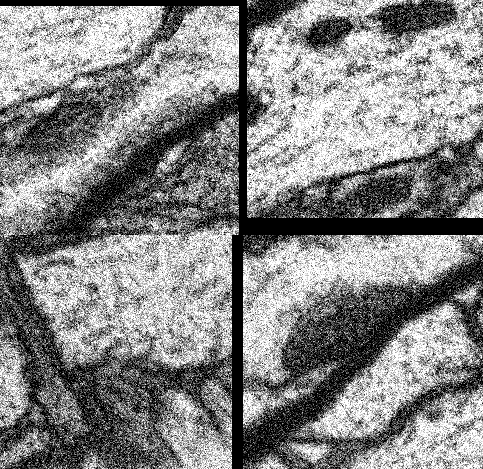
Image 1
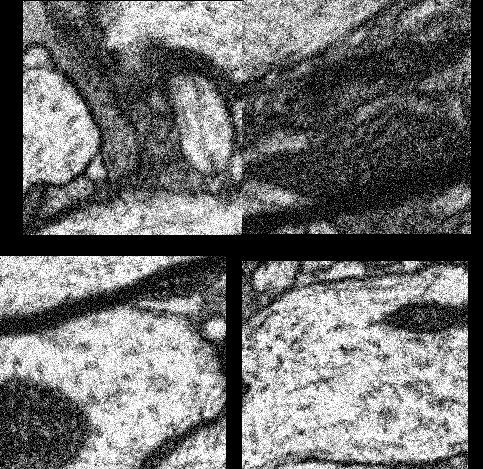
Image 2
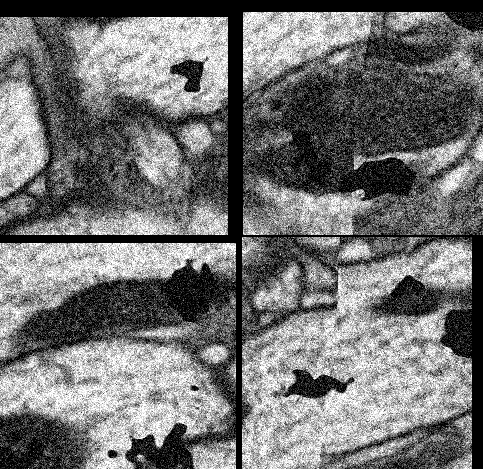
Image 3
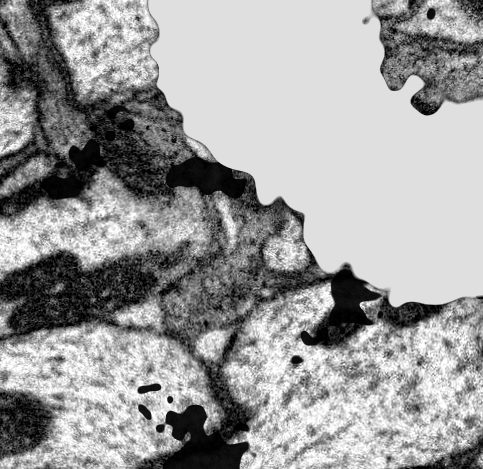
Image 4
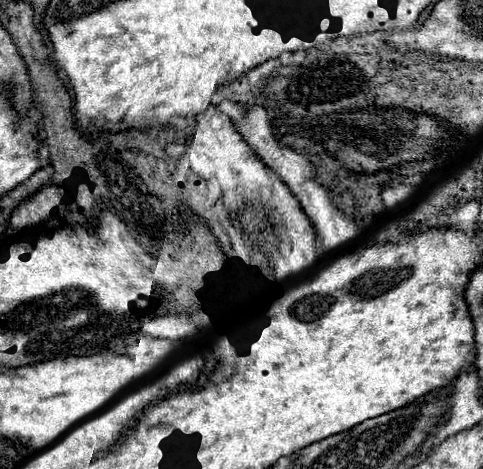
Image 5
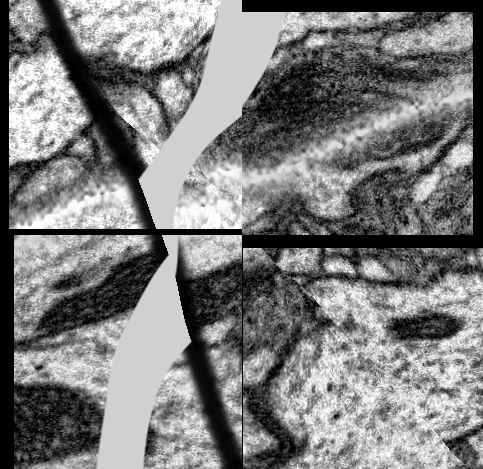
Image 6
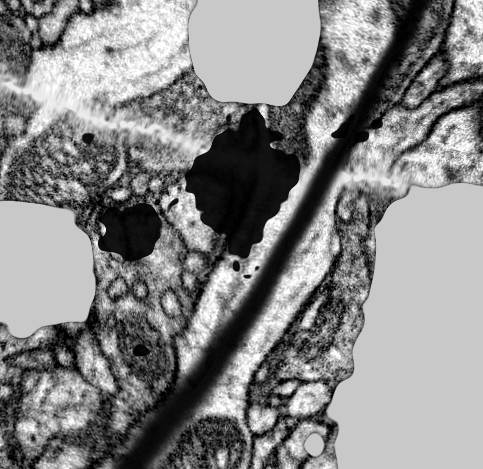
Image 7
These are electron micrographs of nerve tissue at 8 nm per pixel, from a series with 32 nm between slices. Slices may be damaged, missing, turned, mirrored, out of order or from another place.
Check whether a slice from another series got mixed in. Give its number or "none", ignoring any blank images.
7

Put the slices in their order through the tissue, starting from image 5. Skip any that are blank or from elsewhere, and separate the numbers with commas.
5, 4, 1, 6, 3, 2

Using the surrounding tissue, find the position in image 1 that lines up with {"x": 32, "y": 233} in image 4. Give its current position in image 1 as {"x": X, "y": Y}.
{"x": 282, "y": 277}

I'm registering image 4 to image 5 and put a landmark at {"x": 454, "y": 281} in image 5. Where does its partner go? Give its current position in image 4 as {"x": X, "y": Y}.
{"x": 476, "y": 316}

